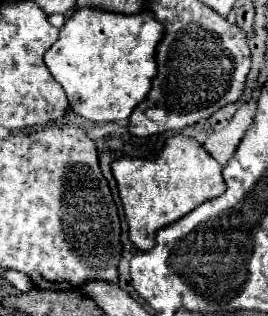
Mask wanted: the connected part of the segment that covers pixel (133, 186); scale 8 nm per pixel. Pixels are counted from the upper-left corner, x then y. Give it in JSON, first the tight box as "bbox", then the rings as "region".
{"bbox":[110,135,224,251],"region":[[[184,135],[170,137],[162,151],[152,159],[120,157],[110,163],[110,169],[124,205],[130,241],[136,249],[144,251],[152,247],[152,237],[158,229],[178,221],[200,203],[216,199],[224,193],[222,167],[204,151],[196,139]]]}

